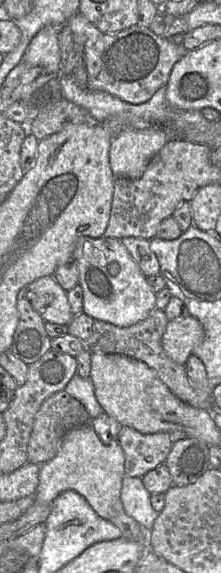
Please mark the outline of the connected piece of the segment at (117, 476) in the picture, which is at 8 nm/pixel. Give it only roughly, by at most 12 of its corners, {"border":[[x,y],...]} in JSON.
{"border":[[92,424],[67,432],[40,466],[34,496],[75,491],[122,537],[148,549],[151,531],[128,516],[120,443]]}

